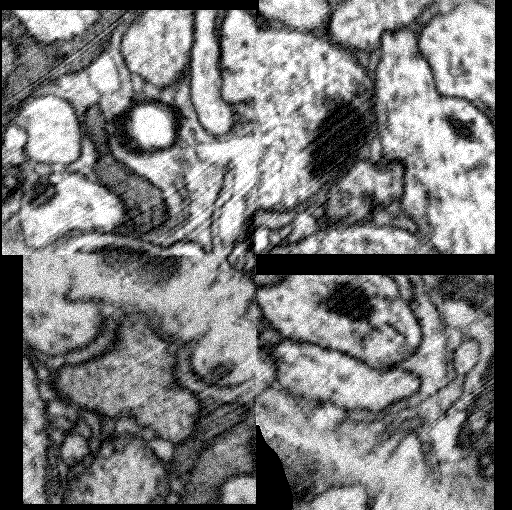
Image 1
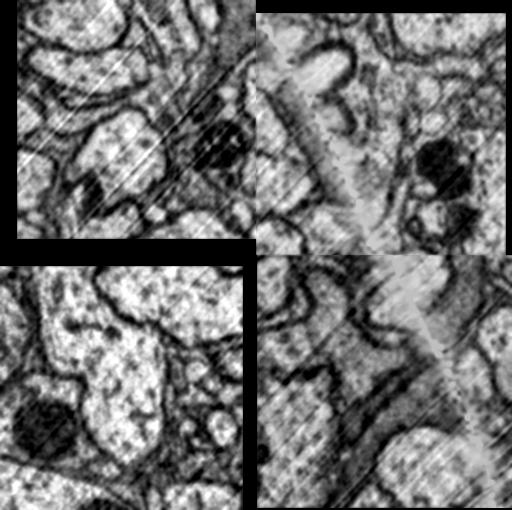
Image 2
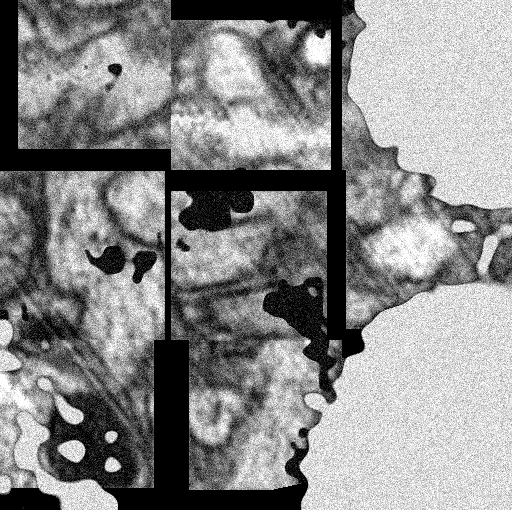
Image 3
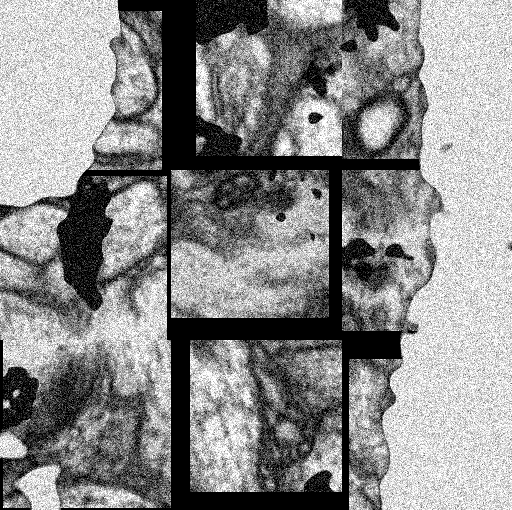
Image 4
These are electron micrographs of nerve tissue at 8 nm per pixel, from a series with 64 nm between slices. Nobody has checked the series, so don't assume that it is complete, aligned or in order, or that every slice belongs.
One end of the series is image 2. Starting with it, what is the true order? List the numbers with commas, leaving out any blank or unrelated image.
2, 3, 4, 1

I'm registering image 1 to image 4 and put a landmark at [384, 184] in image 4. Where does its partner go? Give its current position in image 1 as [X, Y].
[165, 176]

